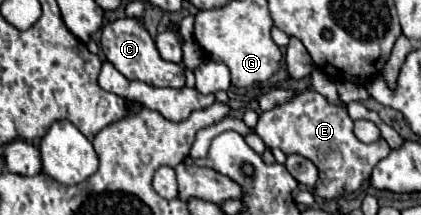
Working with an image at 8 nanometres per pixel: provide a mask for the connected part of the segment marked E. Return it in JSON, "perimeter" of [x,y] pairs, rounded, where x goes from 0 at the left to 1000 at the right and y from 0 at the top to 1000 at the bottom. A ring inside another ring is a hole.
{"perimeter":[[[724,419],[705,437],[696,465],[686,465],[686,484],[667,484],[648,512],[625,521],[606,595],[591,595],[572,549],[534,540],[525,567],[468,614],[449,726],[454,735],[487,726],[501,651],[534,605],[558,605],[572,633],[610,623],[634,688],[663,688],[677,716],[710,716],[734,735],[758,781],[762,819],[758,847],[748,856],[748,884],[767,921],[800,921],[815,893],[848,884],[862,856],[862,837],[881,819],[891,763],[924,716],[924,679],[914,670],[914,651],[895,651],[881,670],[853,660],[838,623],[838,558],[824,530],[824,493],[786,484],[772,447],[743,419]]]}

